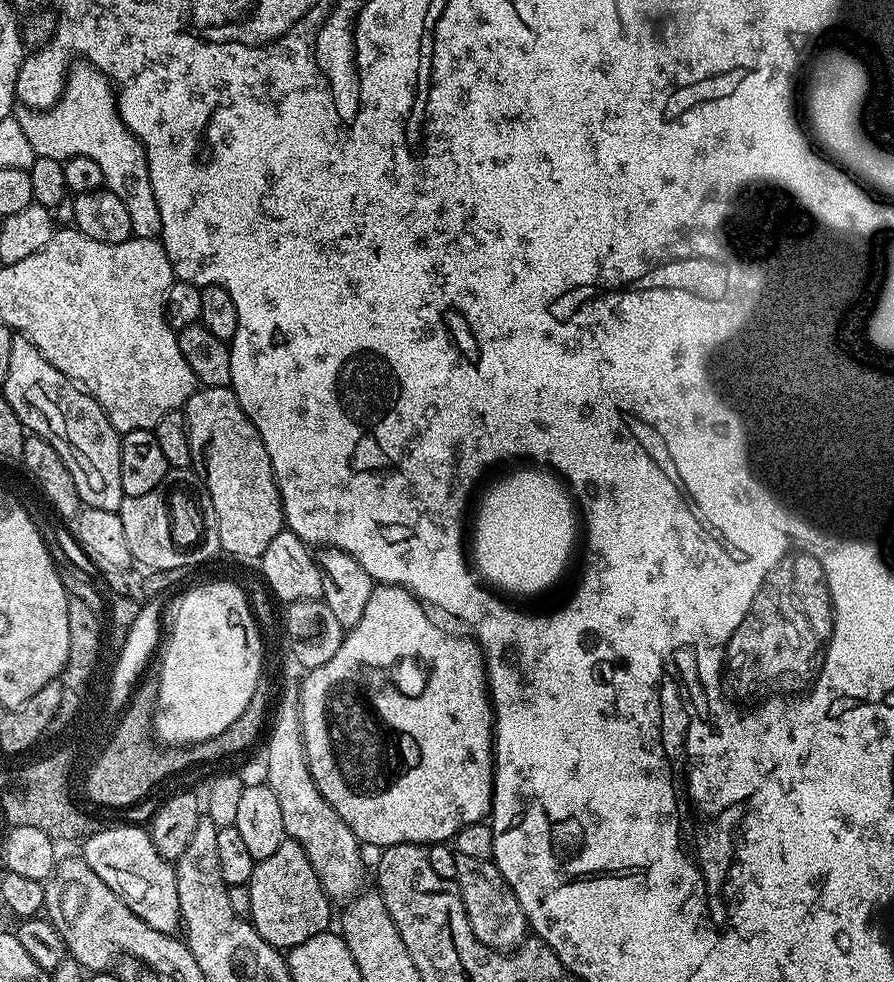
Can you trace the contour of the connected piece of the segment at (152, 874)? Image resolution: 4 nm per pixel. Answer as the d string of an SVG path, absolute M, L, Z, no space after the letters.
M135 824L107 827L101 827L83 841L82 858L146 926L154 926L159 932L175 933L181 927L175 867L158 854L151 835L143 827Z

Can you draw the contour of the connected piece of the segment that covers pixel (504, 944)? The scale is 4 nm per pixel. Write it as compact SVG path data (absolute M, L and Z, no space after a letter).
M461 852L456 853L456 861L458 874L455 883L460 886L460 895L464 898L464 909L468 915L470 930L474 930L474 938L502 953L520 947L530 932L528 920L524 917L514 890L506 882L506 878L502 878L498 866L491 860L470 858Z

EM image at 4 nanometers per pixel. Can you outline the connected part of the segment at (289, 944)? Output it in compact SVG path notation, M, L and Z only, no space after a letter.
M285 839L270 858L258 860L248 879L250 890L250 922L256 928L257 934L270 946L287 950L306 942L306 938L314 938L318 934L329 931L332 920L332 908L326 893L322 890L322 882L318 874L314 874L314 866L310 866L310 858L306 858L306 850L298 846L298 842Z

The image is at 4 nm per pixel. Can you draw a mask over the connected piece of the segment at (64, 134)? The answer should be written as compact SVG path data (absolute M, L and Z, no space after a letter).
M76 62L69 67L64 77L64 91L60 93L60 100L53 108L43 110L24 110L19 113L18 119L22 131L26 133L26 142L34 146L37 156L54 158L65 162L72 156L85 155L98 162L99 169L104 175L103 187L109 192L118 194L130 213L130 226L133 237L141 240L154 240L162 230L162 218L158 214L158 202L154 202L154 186L150 186L150 170L146 150L142 142L122 122L116 106L117 93L114 91L113 81L109 80L99 68L87 62Z

